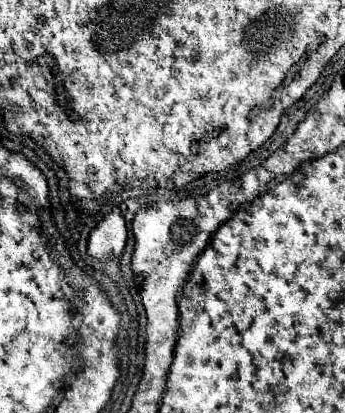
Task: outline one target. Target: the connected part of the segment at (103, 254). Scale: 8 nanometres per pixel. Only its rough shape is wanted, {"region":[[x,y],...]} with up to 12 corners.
{"region":[[110,211],[88,237],[88,255],[120,259],[126,221]]}

